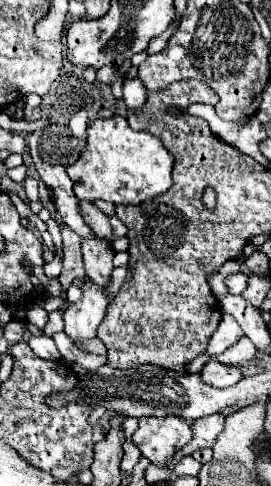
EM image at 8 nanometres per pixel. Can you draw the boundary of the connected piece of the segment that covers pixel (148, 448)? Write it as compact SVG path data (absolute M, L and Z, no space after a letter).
M143 417L139 419L139 429L133 435L133 443L139 447L141 455L151 459L155 465L165 467L167 459L189 443L193 437L189 421L171 417Z

